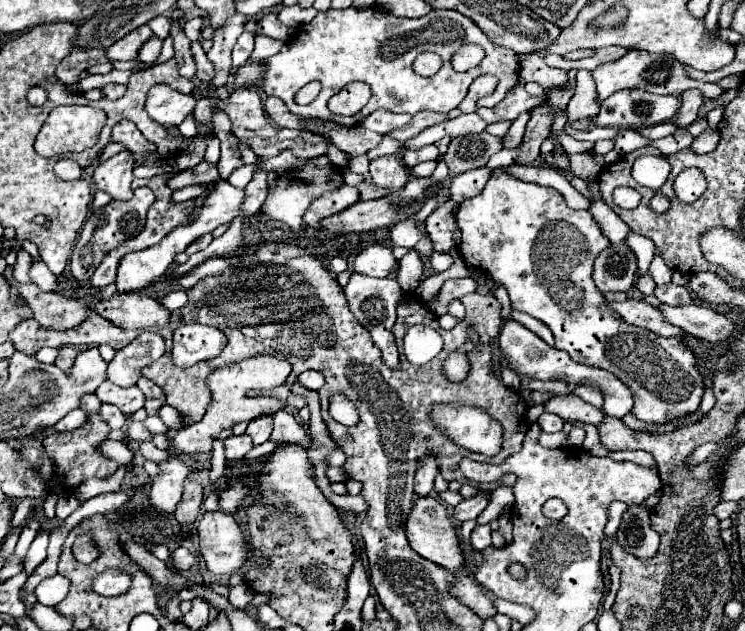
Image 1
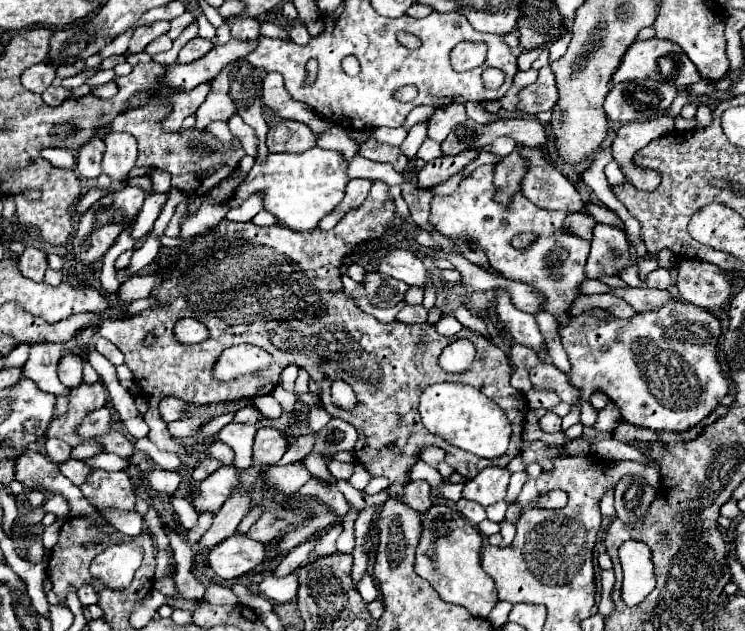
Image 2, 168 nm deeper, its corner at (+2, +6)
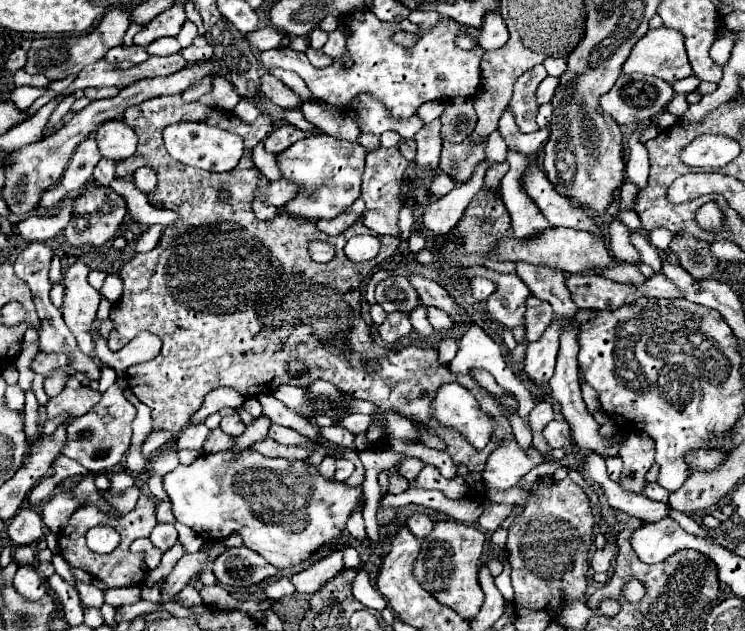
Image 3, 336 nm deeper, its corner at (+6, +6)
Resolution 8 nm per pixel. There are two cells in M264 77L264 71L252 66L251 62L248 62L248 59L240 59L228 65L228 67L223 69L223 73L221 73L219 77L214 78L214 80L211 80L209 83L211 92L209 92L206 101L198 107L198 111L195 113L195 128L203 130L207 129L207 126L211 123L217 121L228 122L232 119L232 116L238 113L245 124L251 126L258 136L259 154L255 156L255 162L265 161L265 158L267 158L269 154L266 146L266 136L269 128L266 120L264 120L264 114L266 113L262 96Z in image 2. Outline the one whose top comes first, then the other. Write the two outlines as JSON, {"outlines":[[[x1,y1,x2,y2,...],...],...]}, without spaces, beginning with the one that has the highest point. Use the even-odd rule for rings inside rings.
{"outlines":[[[240,59,237,66,231,69,229,95,235,104,237,113,245,124,251,126,258,136,258,156,255,162,263,162,268,157,266,136,269,130,264,114,266,107,262,96,263,78,262,69,252,66,248,59]],[[237,62,231,63,223,69,223,73,219,77,209,83,211,92,195,113,196,129,207,129,208,125,217,121,228,122,237,113,236,106,231,102,229,95,231,69,235,66,237,66]]]}

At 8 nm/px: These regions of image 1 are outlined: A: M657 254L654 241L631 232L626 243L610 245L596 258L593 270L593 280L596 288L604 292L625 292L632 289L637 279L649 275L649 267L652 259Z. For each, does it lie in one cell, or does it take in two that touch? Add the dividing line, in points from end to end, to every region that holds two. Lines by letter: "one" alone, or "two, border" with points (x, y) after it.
A: two, border (624, 243), (636, 258), (635, 275), (637, 278)

